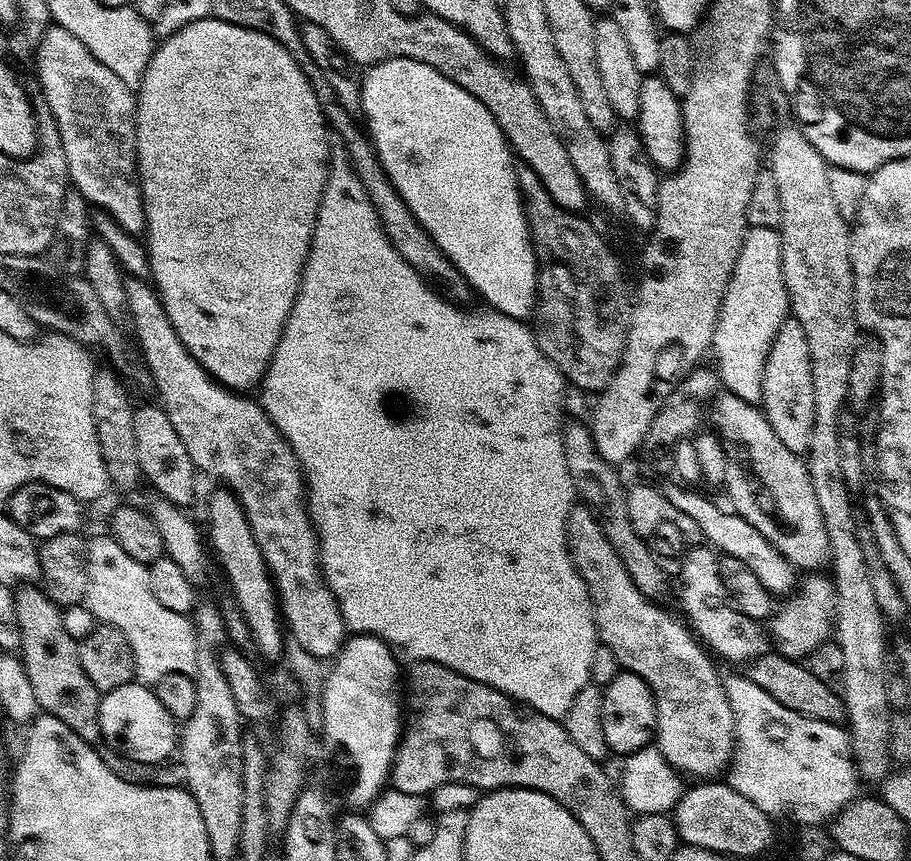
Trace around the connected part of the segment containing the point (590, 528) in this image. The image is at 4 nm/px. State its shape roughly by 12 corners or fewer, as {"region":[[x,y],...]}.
{"region":[[598,518],[564,533],[599,643],[656,700],[655,747],[719,777],[737,723],[713,657],[641,594]]}

